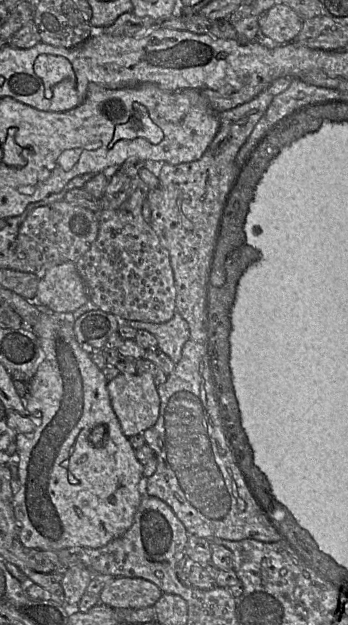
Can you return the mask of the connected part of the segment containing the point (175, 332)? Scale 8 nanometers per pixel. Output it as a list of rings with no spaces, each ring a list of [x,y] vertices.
[[[179,313],[165,323],[151,323],[131,320],[127,322],[136,330],[146,330],[157,340],[157,347],[166,354],[174,364],[182,356],[183,345],[190,340],[190,331],[187,322]]]

